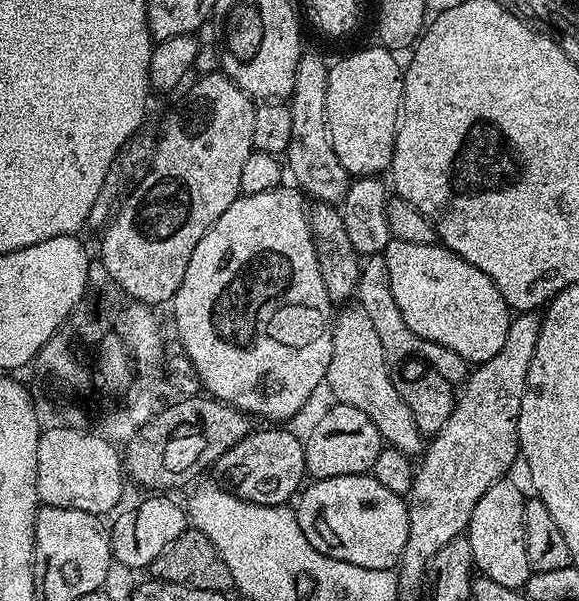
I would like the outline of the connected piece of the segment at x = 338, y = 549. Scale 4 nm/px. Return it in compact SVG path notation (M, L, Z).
M370 473L315 479L309 485L297 496L296 514L304 537L316 550L364 569L397 568L410 528L410 508L403 496L384 489Z

